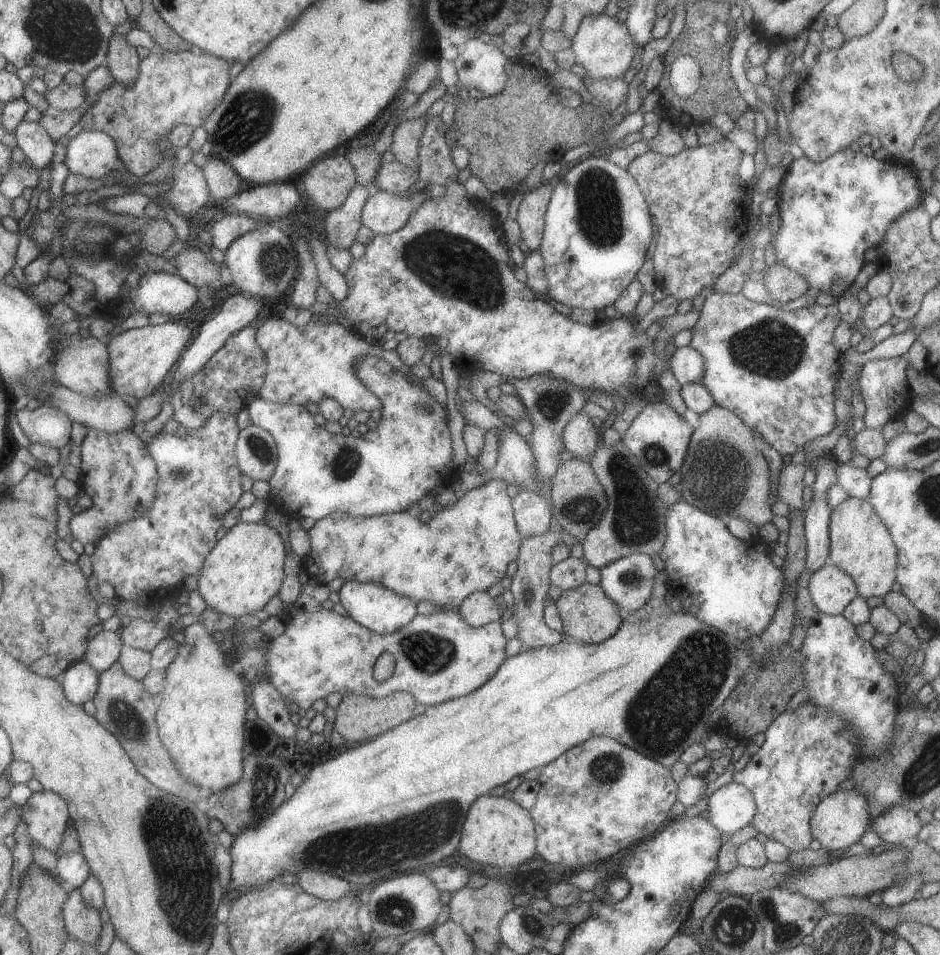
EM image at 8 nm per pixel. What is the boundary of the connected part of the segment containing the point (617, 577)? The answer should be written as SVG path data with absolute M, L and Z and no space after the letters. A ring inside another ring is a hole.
M634 553L603 566L599 585L619 608L637 611L651 599L658 573L652 555Z

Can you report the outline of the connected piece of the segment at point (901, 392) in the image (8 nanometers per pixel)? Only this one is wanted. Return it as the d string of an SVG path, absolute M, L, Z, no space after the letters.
M902 356L873 360L864 365L858 382L866 406L863 416L866 427L882 431L888 420L899 417L901 412L910 408L913 394L906 380L906 370L909 368L909 362Z

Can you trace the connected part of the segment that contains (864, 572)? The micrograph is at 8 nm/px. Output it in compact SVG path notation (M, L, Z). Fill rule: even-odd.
M848 497L833 508L829 520L830 558L854 579L860 597L883 597L897 583L897 546L869 499Z

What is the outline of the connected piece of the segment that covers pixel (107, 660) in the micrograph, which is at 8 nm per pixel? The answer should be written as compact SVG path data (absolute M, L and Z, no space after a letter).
M104 630L90 639L83 660L88 661L100 674L119 660L124 645L119 632Z

